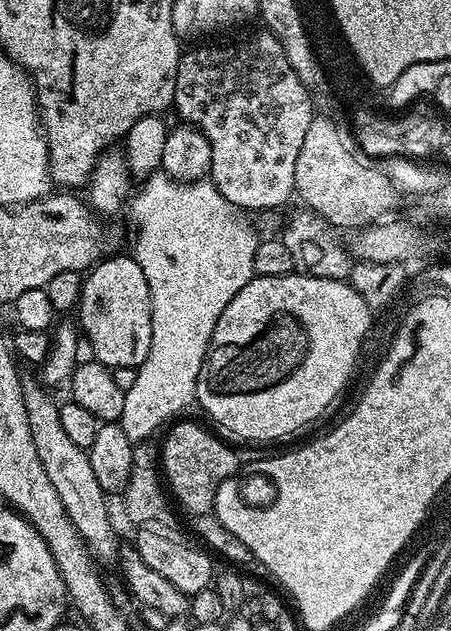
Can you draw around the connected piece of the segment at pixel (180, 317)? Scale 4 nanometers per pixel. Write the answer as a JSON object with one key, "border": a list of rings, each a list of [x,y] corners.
{"border":[[[158,171],[144,178],[140,185],[141,190],[138,193],[136,190],[131,201],[131,206],[133,205],[133,225],[137,228],[137,234],[133,237],[131,255],[137,260],[139,267],[143,267],[143,275],[147,279],[147,287],[151,295],[151,307],[153,308],[153,322],[151,323],[153,334],[151,335],[151,351],[147,351],[147,359],[139,366],[135,375],[135,384],[131,386],[131,391],[125,393],[123,399],[123,415],[119,423],[130,441],[134,443],[140,443],[144,437],[151,436],[161,424],[164,426],[166,423],[172,422],[174,418],[181,415],[176,415],[176,413],[181,413],[189,404],[191,406],[194,404],[197,396],[199,371],[203,367],[205,352],[209,350],[211,335],[215,331],[215,323],[219,319],[219,315],[223,315],[223,307],[227,307],[227,303],[231,303],[231,299],[235,299],[235,295],[239,295],[239,291],[243,291],[243,287],[247,287],[247,283],[255,275],[253,271],[255,267],[255,247],[259,240],[259,234],[249,226],[249,221],[245,218],[248,216],[242,215],[234,209],[231,203],[227,203],[227,199],[223,199],[223,195],[219,195],[219,191],[213,185],[212,180],[173,181],[166,173]]]}

